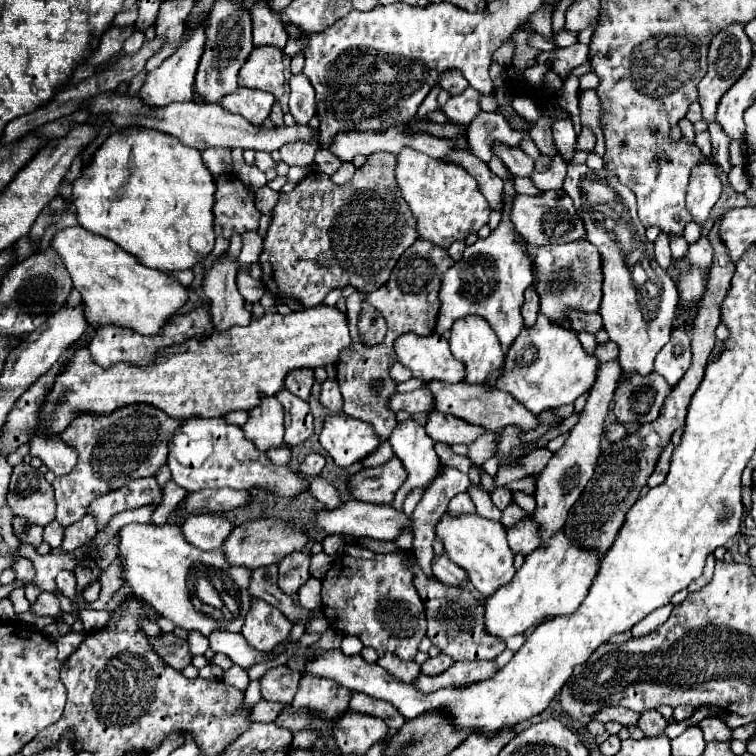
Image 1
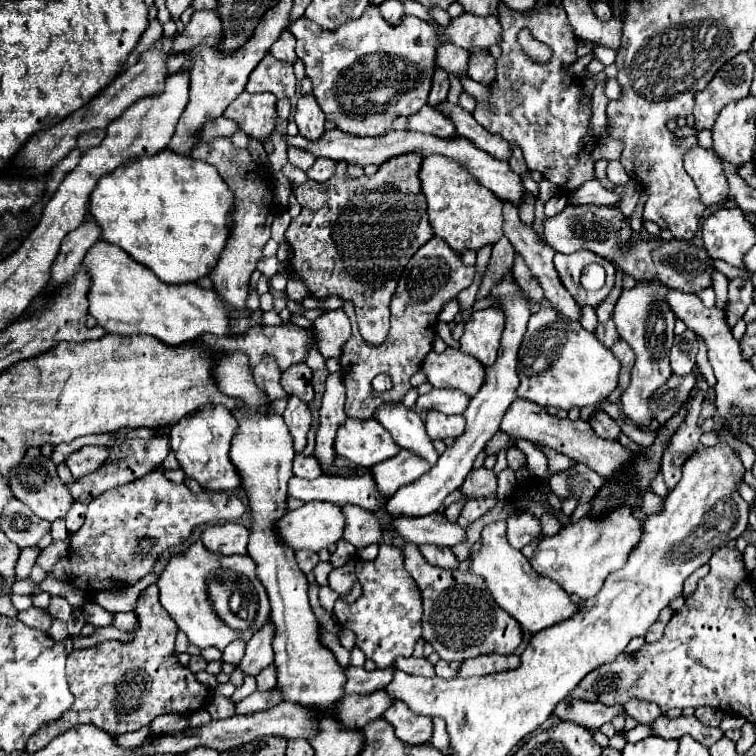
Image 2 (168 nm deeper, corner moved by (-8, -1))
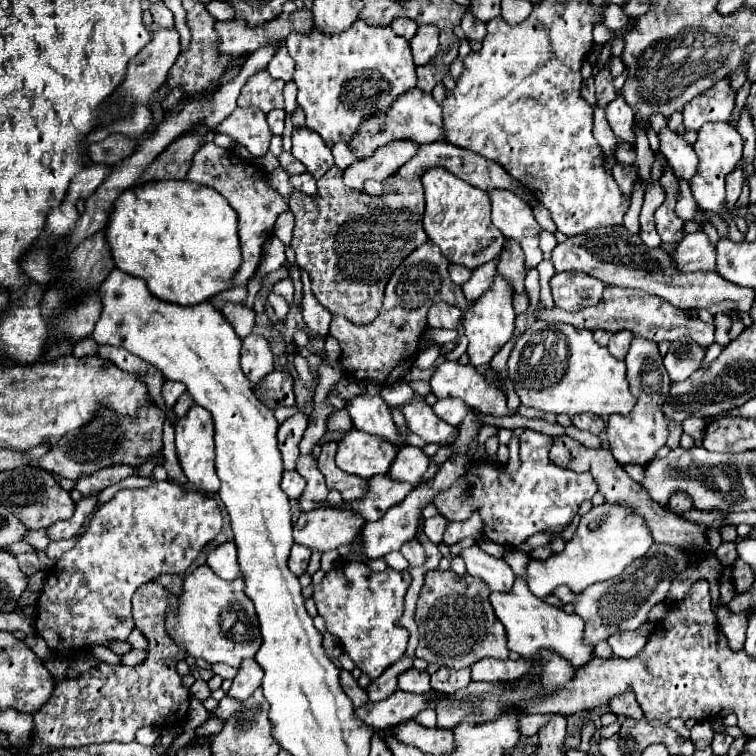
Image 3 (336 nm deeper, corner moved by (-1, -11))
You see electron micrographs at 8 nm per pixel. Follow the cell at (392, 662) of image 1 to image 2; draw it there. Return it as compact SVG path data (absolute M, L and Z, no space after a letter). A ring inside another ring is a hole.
M397 657L395 667L399 671L405 671L409 675L421 675L421 677L433 677L433 665L427 659L415 659L415 657Z

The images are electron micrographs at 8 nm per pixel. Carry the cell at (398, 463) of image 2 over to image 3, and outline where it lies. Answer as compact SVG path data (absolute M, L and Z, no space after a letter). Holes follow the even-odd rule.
M404 445L398 449L388 475L392 479L402 479L412 485L418 485L422 473L428 469L428 463L430 463L430 457L420 447Z

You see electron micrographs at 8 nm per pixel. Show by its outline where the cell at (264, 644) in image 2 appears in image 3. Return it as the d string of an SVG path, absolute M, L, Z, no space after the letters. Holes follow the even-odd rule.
M246 659L246 663L242 663L242 667L238 669L238 675L234 677L232 687L226 695L236 701L246 701L260 687L260 683L262 683L262 669L254 659Z

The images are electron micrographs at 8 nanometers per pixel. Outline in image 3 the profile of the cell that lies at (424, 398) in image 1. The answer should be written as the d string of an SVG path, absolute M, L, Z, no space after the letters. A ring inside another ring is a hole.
M442 399L442 401L438 401L432 409L434 409L434 413L436 413L440 419L444 419L446 423L450 423L450 425L454 425L454 427L458 427L458 425L464 421L466 413L468 413L466 403L462 403L460 399Z

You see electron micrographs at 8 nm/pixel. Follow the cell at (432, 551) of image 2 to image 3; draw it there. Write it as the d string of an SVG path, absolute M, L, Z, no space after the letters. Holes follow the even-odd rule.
M416 539L406 541L406 543L402 545L400 553L402 553L402 555L408 559L408 563L410 563L410 565L422 565L422 563L426 561L424 549L422 549L422 545L420 545Z

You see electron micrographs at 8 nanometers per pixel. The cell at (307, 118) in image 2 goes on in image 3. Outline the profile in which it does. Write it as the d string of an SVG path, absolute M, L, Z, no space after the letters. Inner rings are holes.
M294 129L292 133L292 155L304 163L306 171L314 177L320 179L330 167L334 167L334 157L326 143L322 141L320 135L314 135L312 131Z

